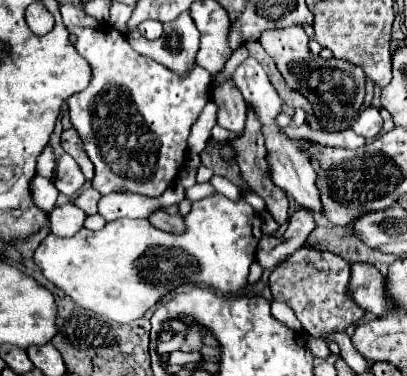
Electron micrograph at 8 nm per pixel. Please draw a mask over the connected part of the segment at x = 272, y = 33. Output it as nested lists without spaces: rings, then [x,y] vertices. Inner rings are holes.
[[[299,26],[291,28],[279,28],[279,30],[267,30],[259,38],[265,52],[275,60],[277,68],[285,76],[285,82],[289,88],[301,92],[313,106],[315,116],[321,120],[321,124],[329,130],[343,130],[349,128],[355,116],[361,110],[363,96],[365,96],[365,74],[359,66],[349,64],[345,60],[331,58],[331,62],[323,60],[321,56],[315,56],[315,62],[309,60],[309,48],[307,48],[307,34]]]

